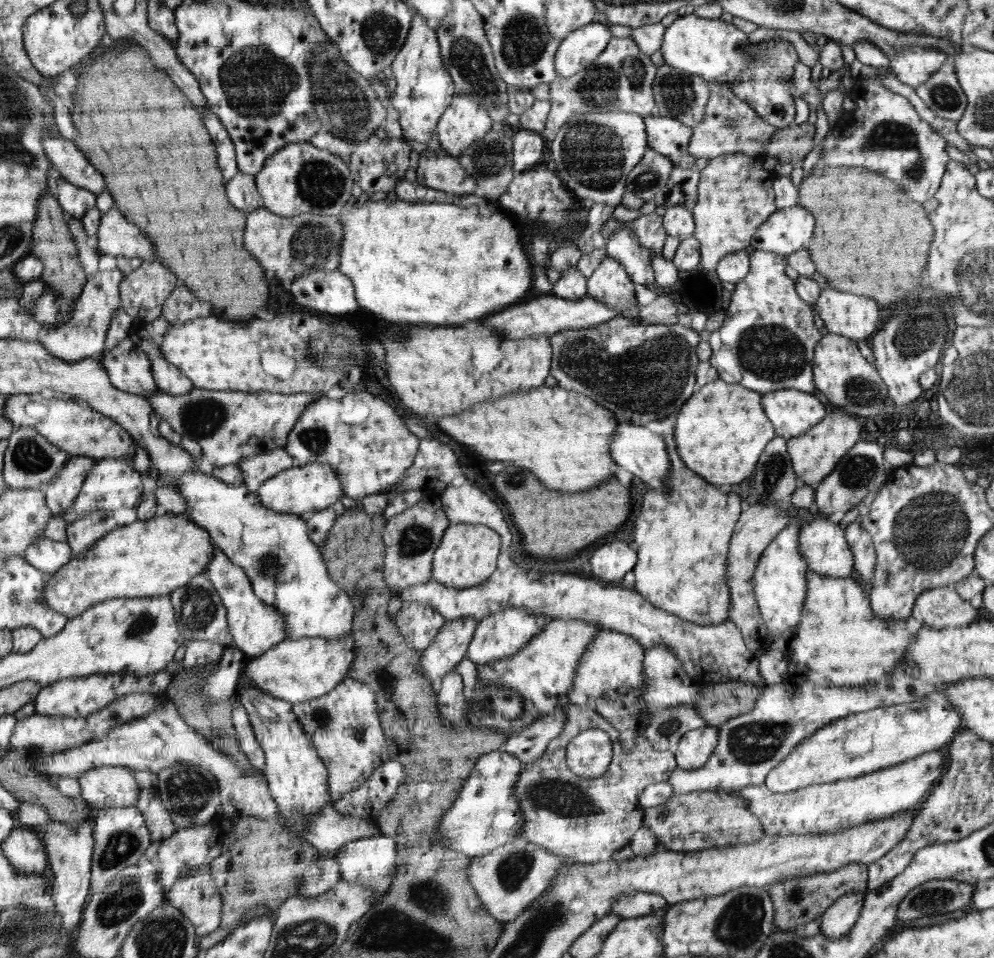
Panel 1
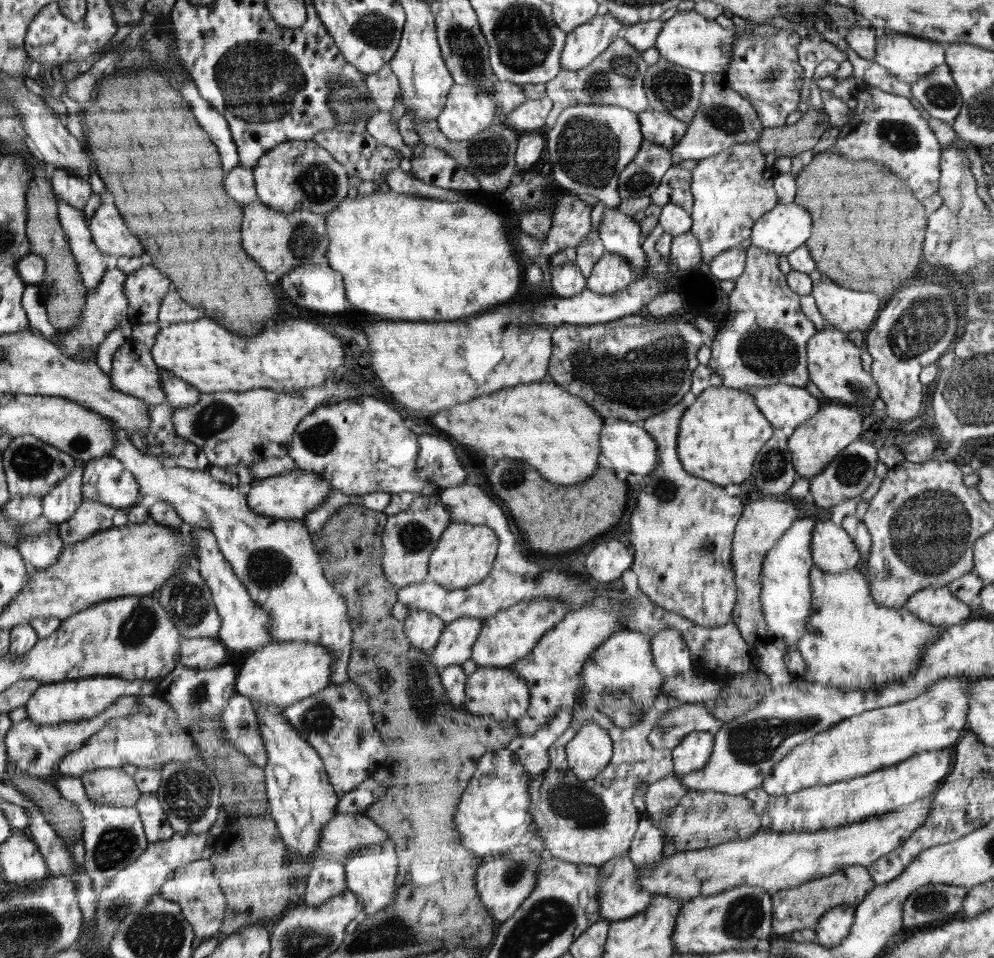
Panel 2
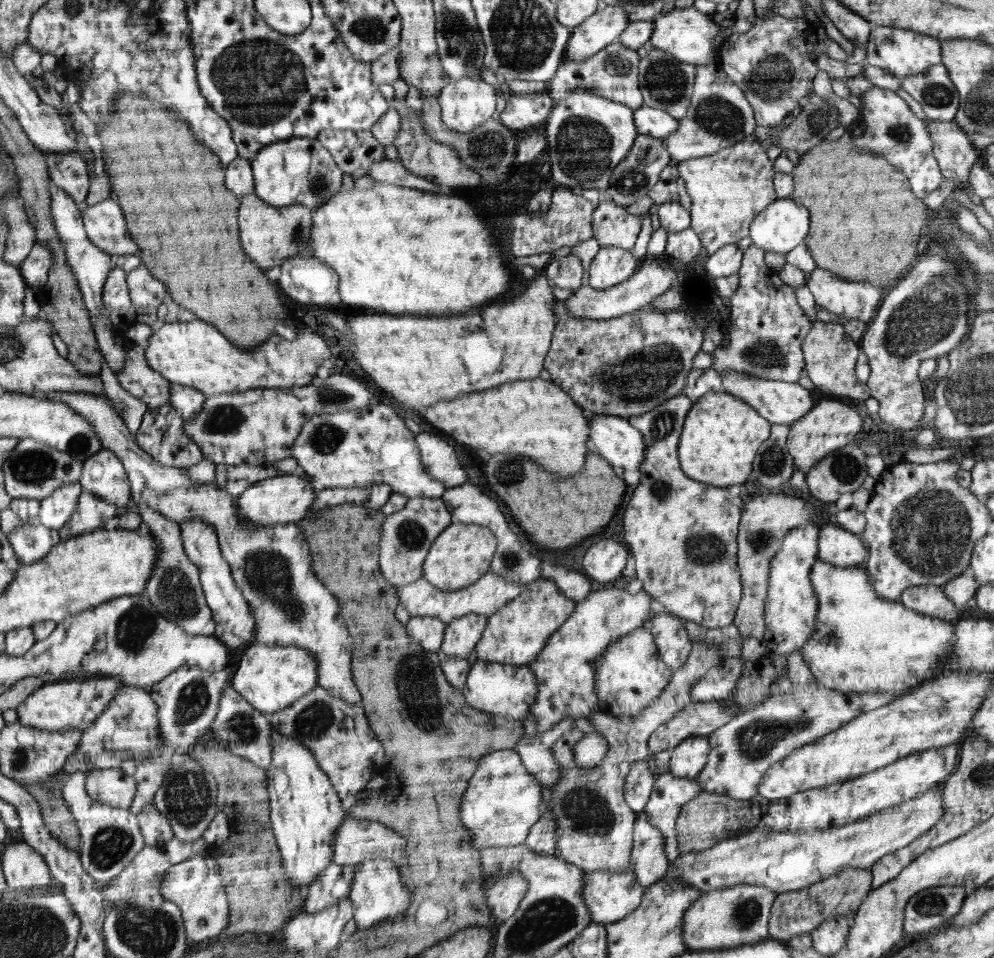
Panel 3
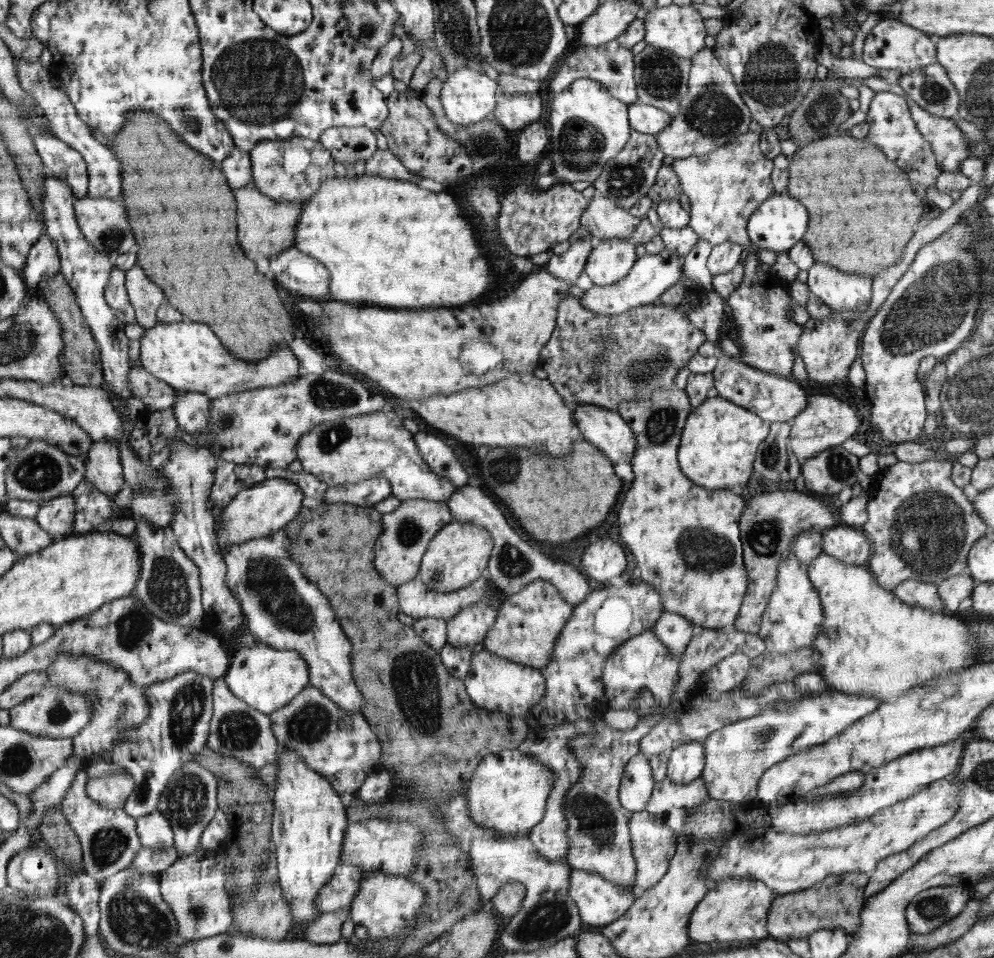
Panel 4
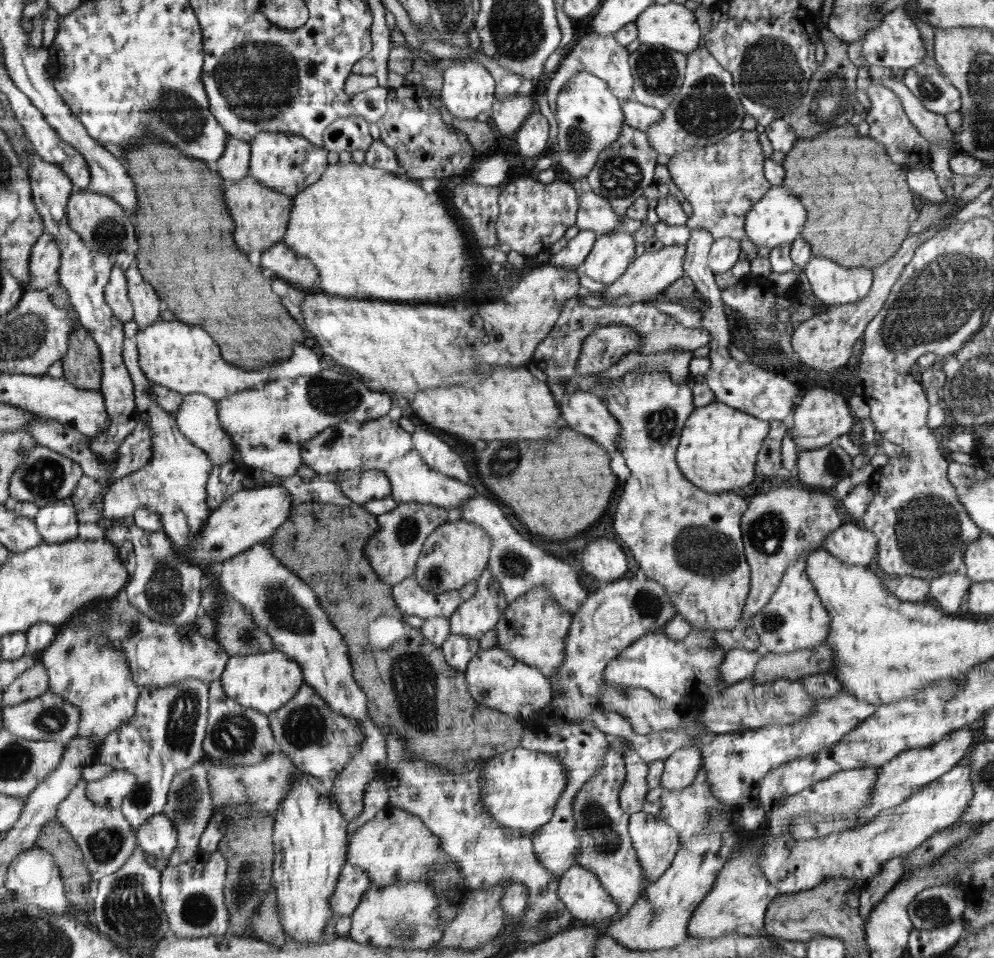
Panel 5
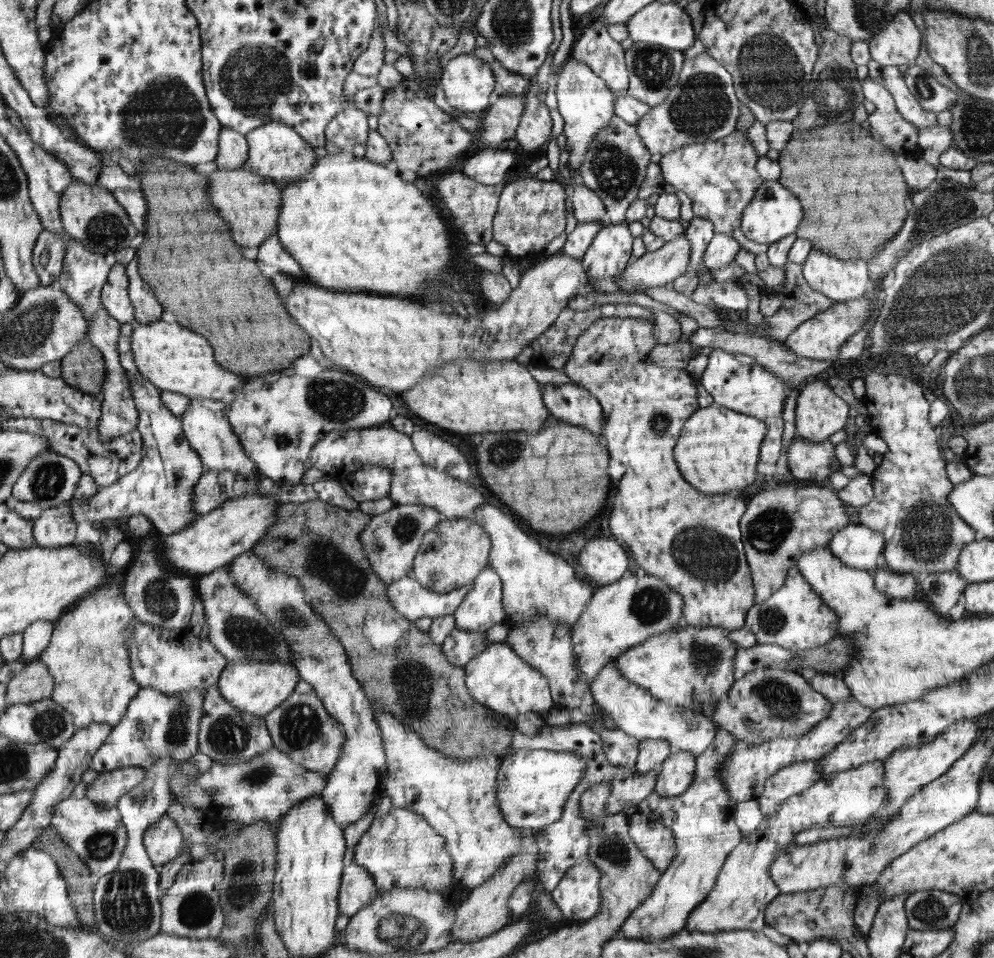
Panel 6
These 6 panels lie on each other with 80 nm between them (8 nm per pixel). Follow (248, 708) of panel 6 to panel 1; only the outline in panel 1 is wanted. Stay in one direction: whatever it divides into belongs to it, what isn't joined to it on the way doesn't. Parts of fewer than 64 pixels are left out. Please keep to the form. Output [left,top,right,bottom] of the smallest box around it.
[243,634,354,705]

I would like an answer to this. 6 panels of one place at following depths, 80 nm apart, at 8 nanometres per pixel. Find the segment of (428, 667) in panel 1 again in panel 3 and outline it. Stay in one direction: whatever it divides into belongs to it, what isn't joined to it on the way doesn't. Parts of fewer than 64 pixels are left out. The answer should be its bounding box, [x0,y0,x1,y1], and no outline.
[439,613,489,658]

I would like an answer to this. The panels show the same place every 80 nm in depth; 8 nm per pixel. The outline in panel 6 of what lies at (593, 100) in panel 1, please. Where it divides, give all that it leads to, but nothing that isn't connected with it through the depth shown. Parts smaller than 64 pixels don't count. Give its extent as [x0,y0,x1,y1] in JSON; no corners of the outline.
[570,20,630,94]

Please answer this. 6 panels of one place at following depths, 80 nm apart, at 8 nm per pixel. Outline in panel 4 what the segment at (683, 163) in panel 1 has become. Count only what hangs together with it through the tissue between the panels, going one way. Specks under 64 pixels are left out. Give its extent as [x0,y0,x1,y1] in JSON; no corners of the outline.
[627,102,671,135]

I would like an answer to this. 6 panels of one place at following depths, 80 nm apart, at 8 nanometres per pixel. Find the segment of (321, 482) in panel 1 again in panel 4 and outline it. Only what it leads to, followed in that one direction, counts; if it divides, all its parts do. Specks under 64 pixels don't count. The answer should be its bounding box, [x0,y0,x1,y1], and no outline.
[215,479,304,554]

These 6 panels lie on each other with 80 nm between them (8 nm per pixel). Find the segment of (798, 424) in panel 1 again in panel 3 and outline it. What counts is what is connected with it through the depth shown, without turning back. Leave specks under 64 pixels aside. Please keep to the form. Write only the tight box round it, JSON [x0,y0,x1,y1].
[719,371,816,430]

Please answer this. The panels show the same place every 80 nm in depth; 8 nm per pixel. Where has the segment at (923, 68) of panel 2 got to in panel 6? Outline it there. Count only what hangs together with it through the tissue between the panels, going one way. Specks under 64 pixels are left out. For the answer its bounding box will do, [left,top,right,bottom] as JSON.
[867,12,921,67]

